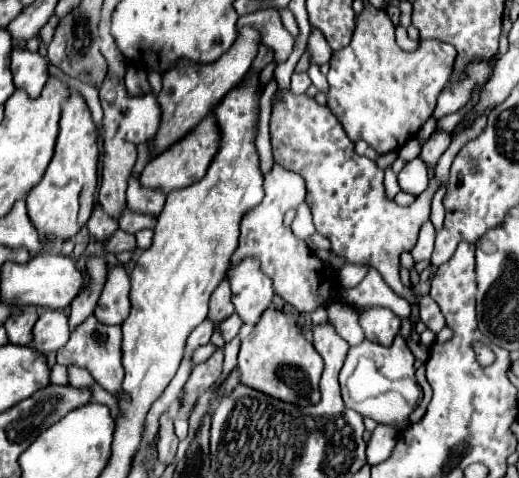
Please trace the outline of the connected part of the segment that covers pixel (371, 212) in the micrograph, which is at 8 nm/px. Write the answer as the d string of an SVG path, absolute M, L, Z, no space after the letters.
M285 92L283 96L275 98L269 126L271 126L271 144L273 144L275 162L279 162L283 168L289 168L289 170L297 172L299 176L303 176L303 180L307 184L305 202L313 214L315 230L331 242L331 250L335 254L343 256L349 264L375 266L395 294L409 300L411 306L417 306L417 294L413 292L413 288L405 288L399 278L399 256L401 256L401 252L409 252L415 246L419 228L431 214L431 200L439 186L437 178L433 176L433 180L429 182L429 188L421 196L417 196L417 200L411 206L407 206L407 208L397 206L395 200L389 200L385 196L383 170L373 160L359 156L355 152L355 144L347 138L343 126L335 118L335 114L327 106L317 104L317 100L307 94L295 96L291 92Z

